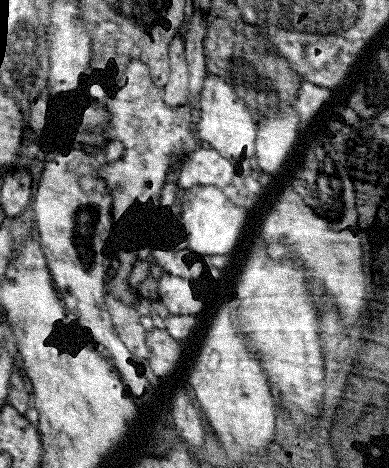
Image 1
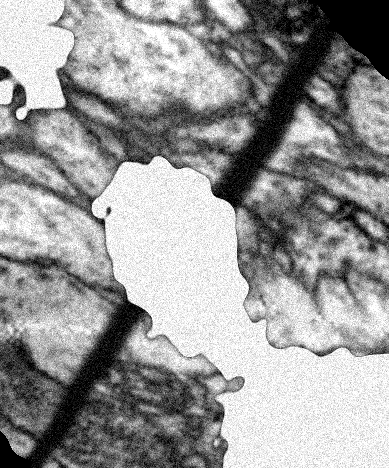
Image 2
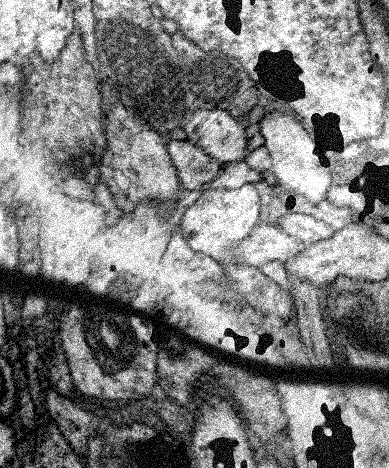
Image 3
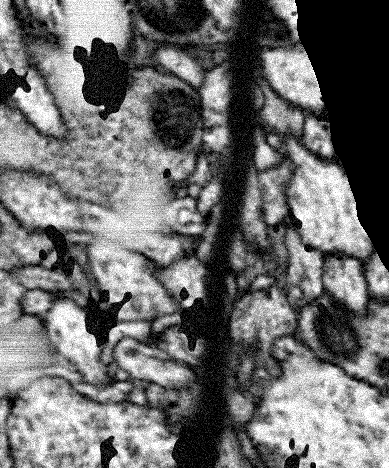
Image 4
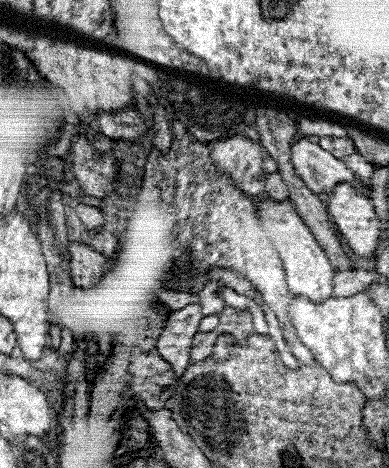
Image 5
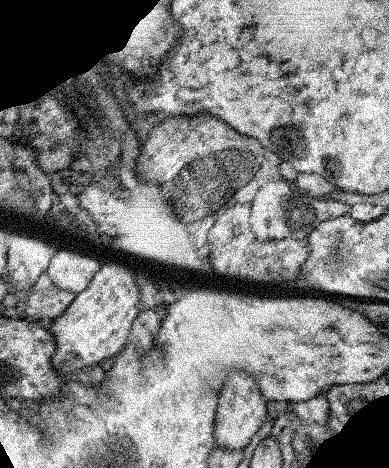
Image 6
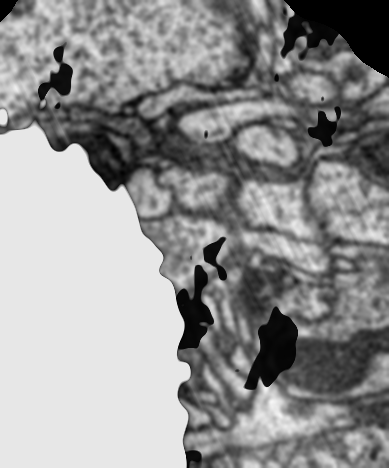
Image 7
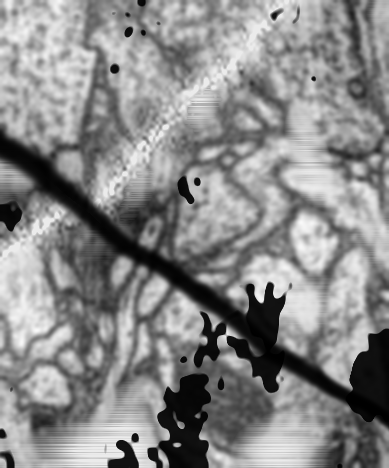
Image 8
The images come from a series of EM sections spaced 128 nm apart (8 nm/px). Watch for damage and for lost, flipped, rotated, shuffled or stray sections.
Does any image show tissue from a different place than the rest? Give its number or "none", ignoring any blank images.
6

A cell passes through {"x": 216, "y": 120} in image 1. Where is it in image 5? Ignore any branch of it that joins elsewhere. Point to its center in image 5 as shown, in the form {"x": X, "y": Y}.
{"x": 320, "y": 168}

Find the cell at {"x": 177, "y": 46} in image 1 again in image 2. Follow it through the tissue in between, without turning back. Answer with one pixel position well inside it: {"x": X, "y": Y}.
{"x": 333, "y": 300}

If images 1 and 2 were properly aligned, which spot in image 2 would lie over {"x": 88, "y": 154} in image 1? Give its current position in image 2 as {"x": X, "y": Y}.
{"x": 347, "y": 189}

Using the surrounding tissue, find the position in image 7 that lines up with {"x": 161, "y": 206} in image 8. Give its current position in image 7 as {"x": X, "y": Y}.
{"x": 162, "y": 223}

